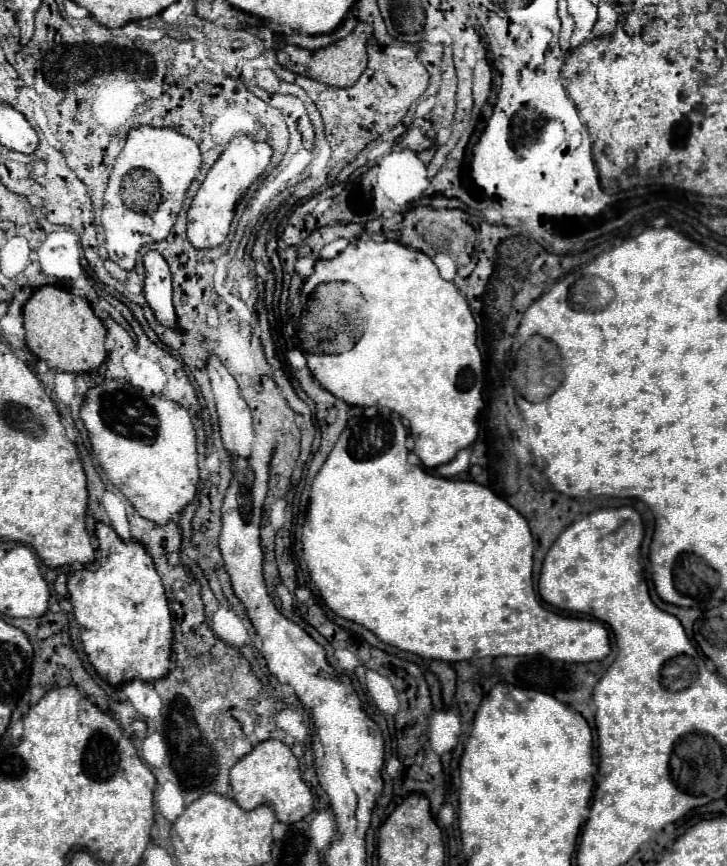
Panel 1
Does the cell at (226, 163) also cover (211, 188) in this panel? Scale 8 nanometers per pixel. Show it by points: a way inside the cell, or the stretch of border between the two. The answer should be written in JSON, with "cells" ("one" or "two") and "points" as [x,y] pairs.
{"cells":"one","points":[[214,175]]}

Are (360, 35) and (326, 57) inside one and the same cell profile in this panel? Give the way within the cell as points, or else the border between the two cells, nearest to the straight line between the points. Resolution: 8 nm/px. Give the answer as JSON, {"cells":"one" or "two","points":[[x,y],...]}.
{"cells":"one","points":[[355,49]]}

